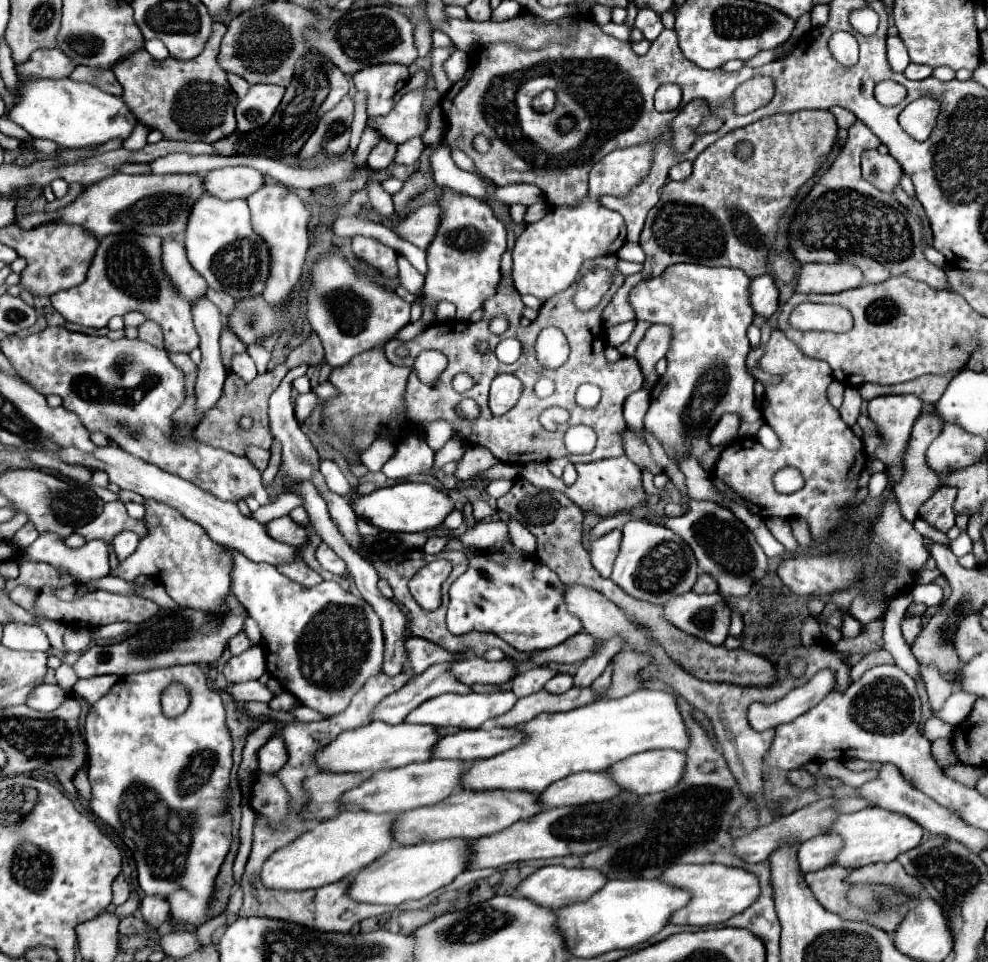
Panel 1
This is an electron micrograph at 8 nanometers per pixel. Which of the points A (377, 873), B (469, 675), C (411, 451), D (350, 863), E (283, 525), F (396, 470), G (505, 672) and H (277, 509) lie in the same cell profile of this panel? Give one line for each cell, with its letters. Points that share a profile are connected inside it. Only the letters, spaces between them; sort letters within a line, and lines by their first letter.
A
B G
C F
D
E
H

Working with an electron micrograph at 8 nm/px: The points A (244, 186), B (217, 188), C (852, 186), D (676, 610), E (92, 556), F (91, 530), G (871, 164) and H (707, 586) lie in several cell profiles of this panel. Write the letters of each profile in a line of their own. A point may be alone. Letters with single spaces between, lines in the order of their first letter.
A B
C
D
E
F
G
H

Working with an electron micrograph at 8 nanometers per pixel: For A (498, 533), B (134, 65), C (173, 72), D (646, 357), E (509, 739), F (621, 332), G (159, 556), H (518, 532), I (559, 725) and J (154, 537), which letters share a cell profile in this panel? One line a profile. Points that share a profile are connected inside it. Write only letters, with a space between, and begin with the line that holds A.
A
B C
D
E
F
G J
H
I

